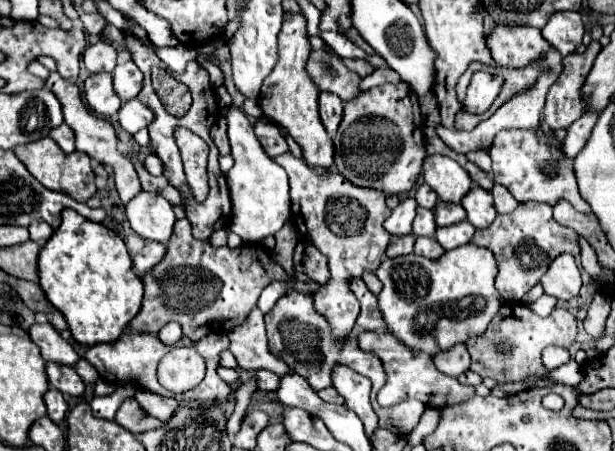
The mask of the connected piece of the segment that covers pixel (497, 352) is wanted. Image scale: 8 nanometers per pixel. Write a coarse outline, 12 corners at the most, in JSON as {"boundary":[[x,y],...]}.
{"boundary":[[501,306],[469,340],[471,370],[497,382],[545,372],[545,346],[569,348],[577,318]]}

